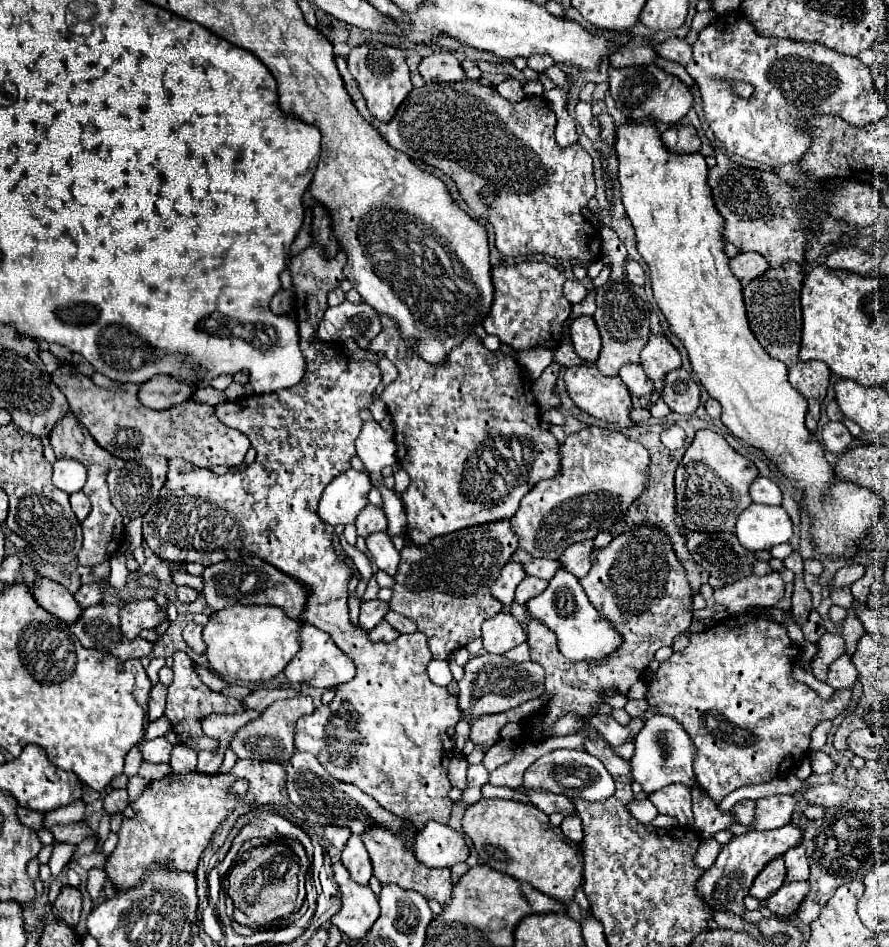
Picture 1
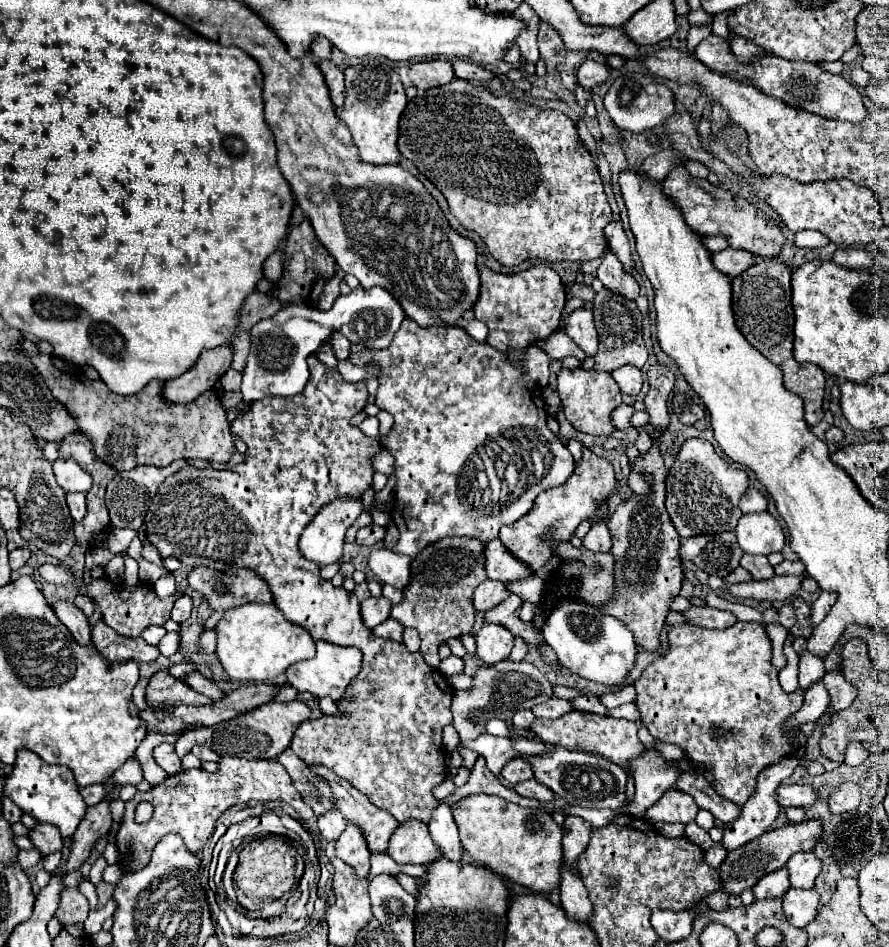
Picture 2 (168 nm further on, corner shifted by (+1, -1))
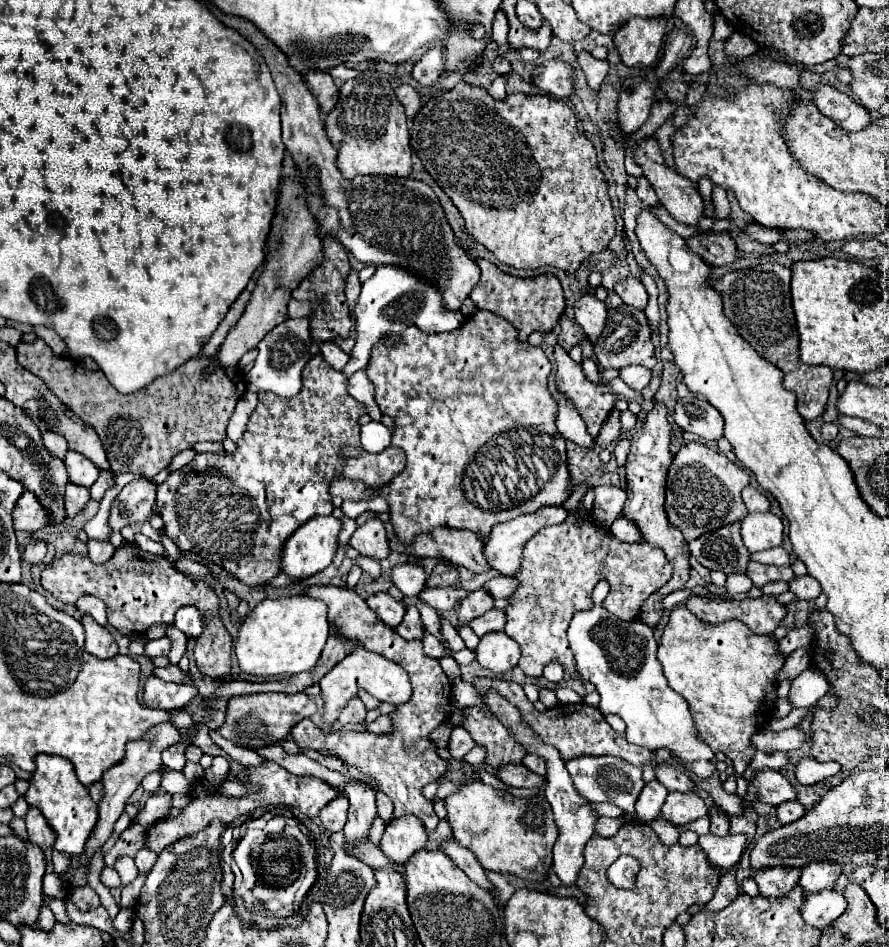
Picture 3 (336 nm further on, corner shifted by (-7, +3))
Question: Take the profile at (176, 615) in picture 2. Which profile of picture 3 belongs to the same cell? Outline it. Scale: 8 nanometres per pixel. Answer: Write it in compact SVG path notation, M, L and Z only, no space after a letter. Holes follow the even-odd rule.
M184 606L176 612L176 620L174 620L174 626L178 630L182 630L188 638L198 638L202 634L202 620L200 620L200 614L198 610L194 610L192 606Z

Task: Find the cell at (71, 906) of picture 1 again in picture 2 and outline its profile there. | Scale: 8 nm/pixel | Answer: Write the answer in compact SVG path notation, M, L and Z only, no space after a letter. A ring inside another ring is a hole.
M64 888L60 894L60 904L56 910L56 918L60 920L62 926L66 924L78 924L84 922L90 912L88 900L80 894L78 888Z

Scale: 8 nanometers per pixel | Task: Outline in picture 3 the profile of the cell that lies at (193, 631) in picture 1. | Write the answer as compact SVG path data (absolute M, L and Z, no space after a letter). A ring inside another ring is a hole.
M168 626L166 628L166 636L172 642L172 652L168 654L170 664L178 664L180 658L184 656L184 648L186 648L186 636L176 628L176 626Z

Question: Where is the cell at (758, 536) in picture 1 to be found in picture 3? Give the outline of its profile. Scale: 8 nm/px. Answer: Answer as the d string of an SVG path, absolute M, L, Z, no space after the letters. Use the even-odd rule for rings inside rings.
M772 512L748 514L740 522L740 534L748 552L760 552L782 544L784 524Z

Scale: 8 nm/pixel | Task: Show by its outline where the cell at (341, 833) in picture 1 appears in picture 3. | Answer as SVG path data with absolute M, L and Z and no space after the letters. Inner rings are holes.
M340 796L340 798L332 800L330 804L326 804L322 808L322 812L320 812L318 818L322 820L322 824L324 824L326 830L338 832L346 824L346 812L348 812L348 800L344 796Z

